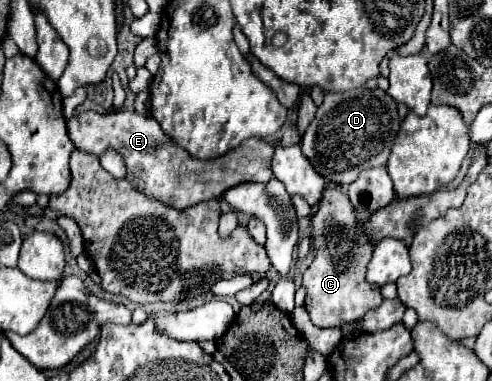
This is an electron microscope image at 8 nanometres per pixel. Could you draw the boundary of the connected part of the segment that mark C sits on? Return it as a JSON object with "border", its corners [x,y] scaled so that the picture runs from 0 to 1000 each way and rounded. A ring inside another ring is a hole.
{"border":[[[669,483],[632,588],[632,630],[644,651],[640,682],[616,719],[616,751],[624,756],[620,808],[632,829],[632,845],[648,861],[693,861],[697,845],[726,845],[746,814],[758,814],[778,793],[770,751],[742,735],[758,640],[746,640],[730,609],[730,583],[722,577],[709,520],[689,504],[681,483]]]}

